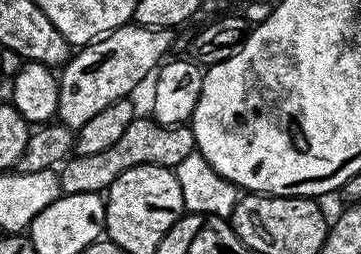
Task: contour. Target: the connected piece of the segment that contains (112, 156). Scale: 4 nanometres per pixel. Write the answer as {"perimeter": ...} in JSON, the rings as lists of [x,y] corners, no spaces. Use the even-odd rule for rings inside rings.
{"perimeter":[[[138,115],[133,118],[131,127],[123,131],[123,136],[104,151],[95,151],[95,155],[73,155],[60,166],[62,194],[88,195],[104,194],[115,183],[123,171],[131,171],[131,167],[140,165],[162,165],[176,170],[189,156],[194,156],[197,144],[192,128],[184,125],[161,125],[148,116]]]}

